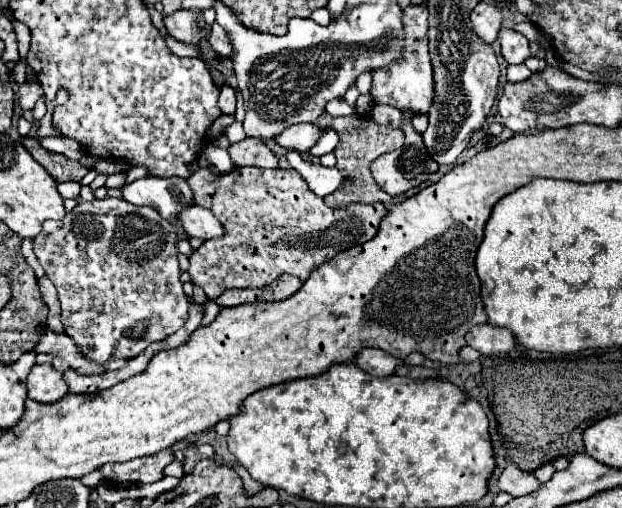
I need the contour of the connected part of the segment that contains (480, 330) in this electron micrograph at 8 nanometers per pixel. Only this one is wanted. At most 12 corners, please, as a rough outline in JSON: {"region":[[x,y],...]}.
{"region":[[489,323],[467,333],[481,355],[505,355],[515,347],[509,329]]}

